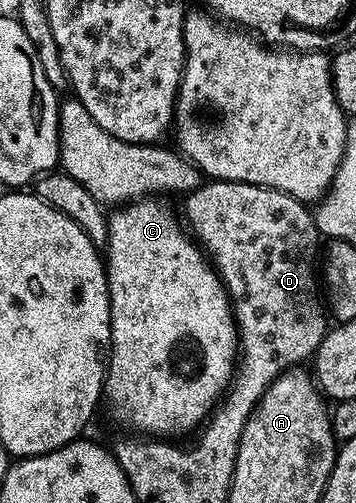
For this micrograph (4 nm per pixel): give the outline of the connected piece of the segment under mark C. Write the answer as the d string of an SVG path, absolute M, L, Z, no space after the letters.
M158 197L135 199L117 208L115 215L109 216L106 225L106 245L104 266L106 283L110 287L110 345L108 348L108 366L104 384L104 403L110 406L110 415L118 423L131 427L131 432L141 433L146 437L171 437L186 435L189 431L197 432L210 418L223 395L226 394L230 380L234 377L240 348L238 345L238 324L234 321L234 308L226 286L218 276L213 263L205 251L188 234L187 228L165 207Z

